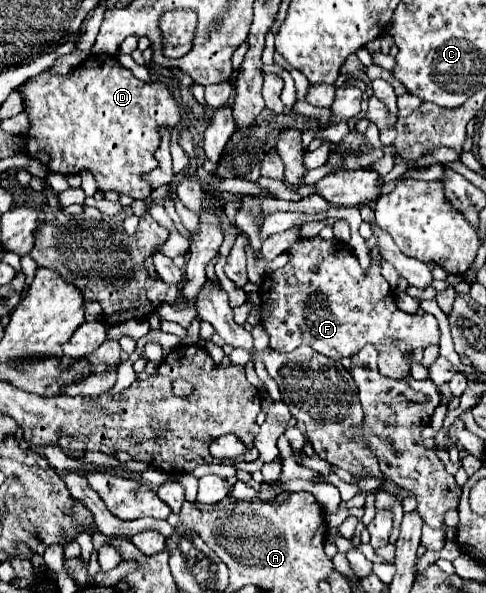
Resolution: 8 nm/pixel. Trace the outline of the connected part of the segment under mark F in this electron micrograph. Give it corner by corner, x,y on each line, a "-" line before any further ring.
301,238
301,240
297,240
295,244
291,244
287,252
289,252
289,256
291,256
289,262
287,262
281,270
271,272
271,274
265,278
263,286
261,286
261,324
263,324
263,328
267,330
267,334
269,334
269,338
271,338
269,346
271,346
273,350
277,350
277,352
291,352
291,350
299,348
301,344
307,344
307,346
311,346
313,350
321,352
321,354
327,356
327,358
343,360
343,358
351,358
353,354
357,354
365,344
373,344
373,346
377,348
377,352
379,352
379,372
381,372
383,376
387,376
387,378
401,380
401,378
409,376
409,372
411,372
411,364
405,360
405,354
413,352
415,348
423,348
423,350
425,350
427,346
439,344
441,332
439,332
439,324
437,324
435,316
431,316
431,314
423,314
423,316
419,316
419,314
405,314
405,312
401,312
401,310
397,308
397,304
395,304
393,292
391,292
387,280
381,276
379,266
377,266
377,264
371,264
369,274
363,274
363,270
361,270
361,266
359,266
359,260
355,258
355,254
349,250
347,244
341,244
339,240
331,240
331,248
329,248
329,242
325,242
325,240
315,242
313,238
309,238
309,240
303,240
303,238

